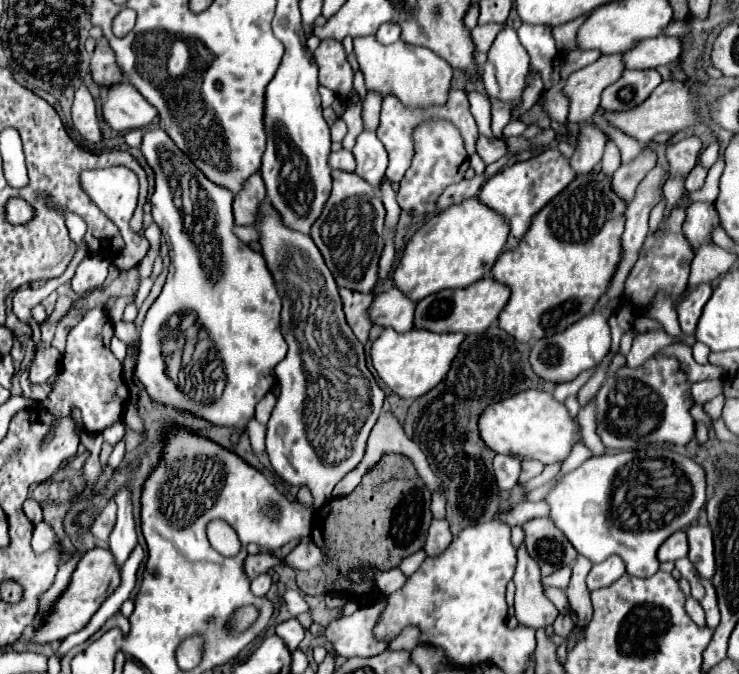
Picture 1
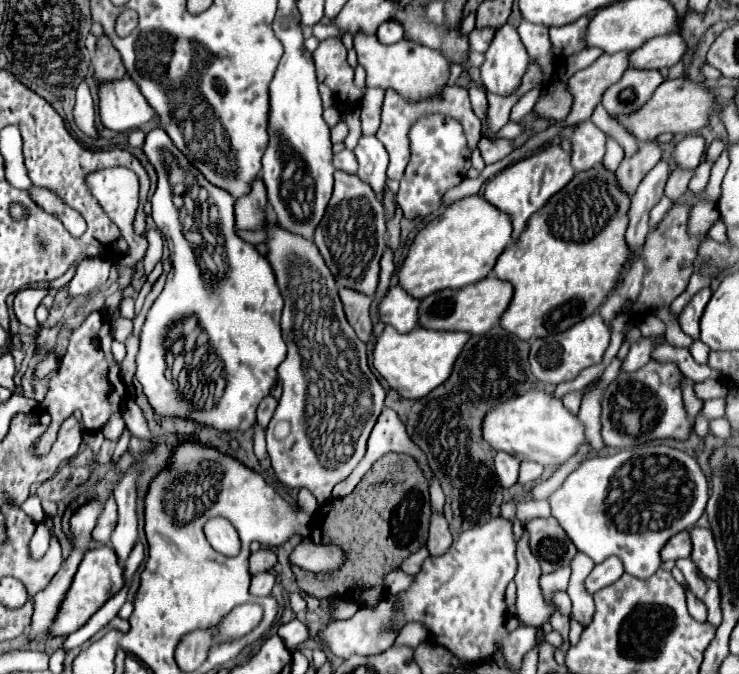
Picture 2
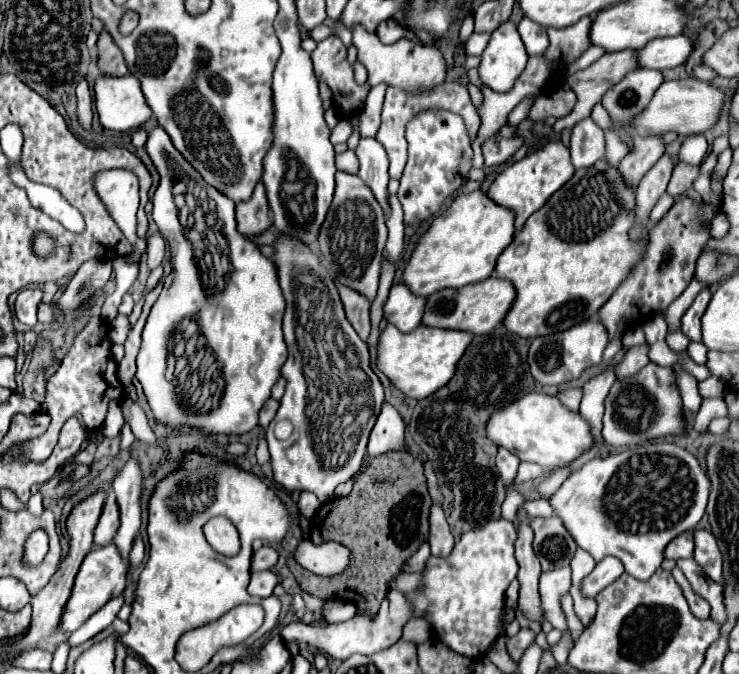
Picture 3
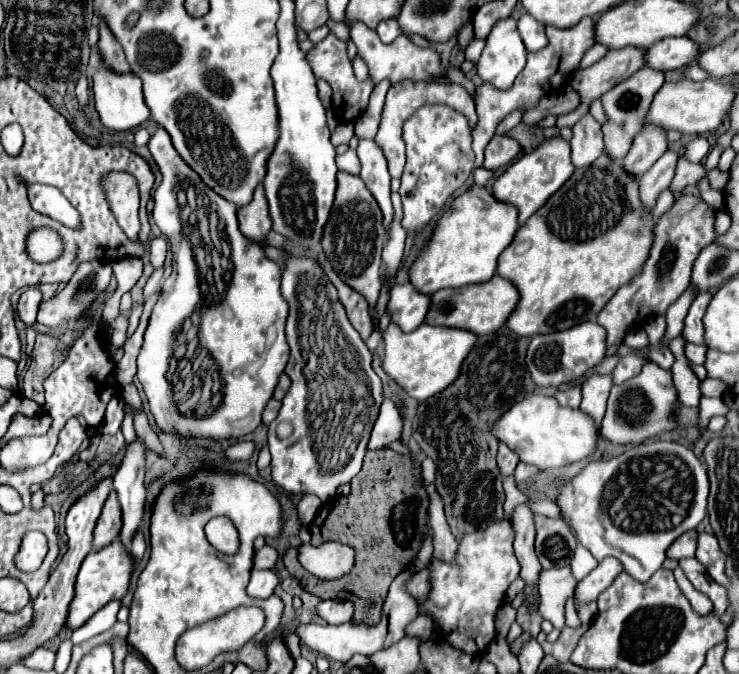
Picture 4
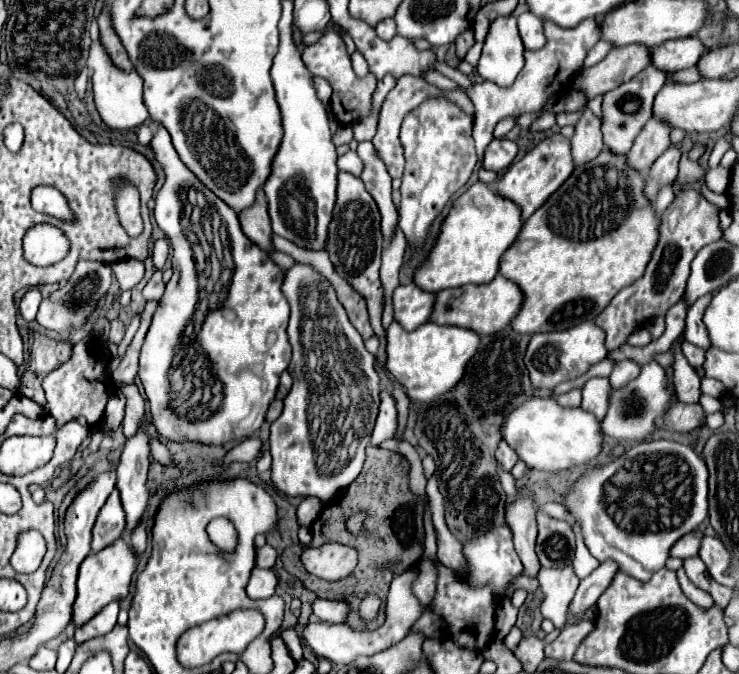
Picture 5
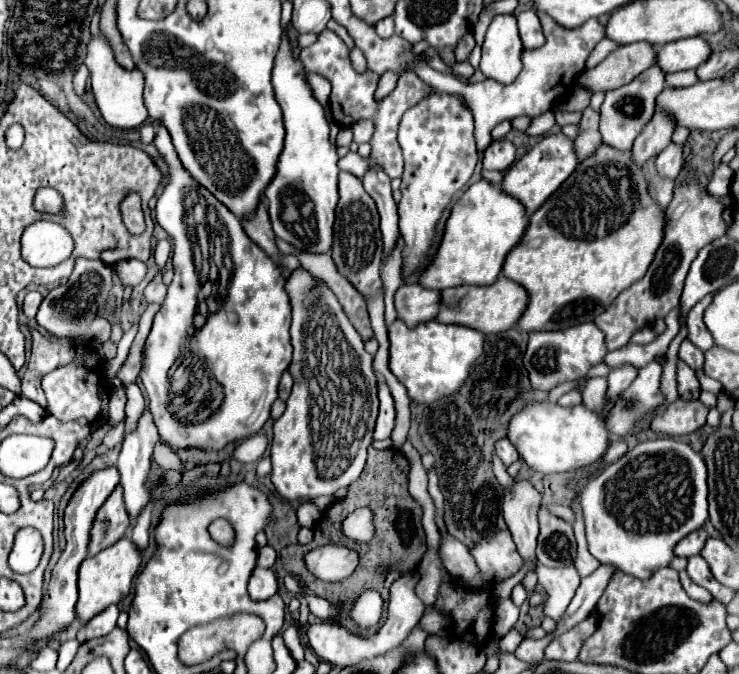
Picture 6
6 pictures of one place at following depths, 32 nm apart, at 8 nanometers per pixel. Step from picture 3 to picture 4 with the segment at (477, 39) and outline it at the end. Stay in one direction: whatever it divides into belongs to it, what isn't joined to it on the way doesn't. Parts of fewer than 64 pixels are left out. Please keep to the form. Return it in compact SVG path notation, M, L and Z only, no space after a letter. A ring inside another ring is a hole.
M472 38L472 42L466 48L466 60L478 60L482 54L482 48L486 44L486 38Z

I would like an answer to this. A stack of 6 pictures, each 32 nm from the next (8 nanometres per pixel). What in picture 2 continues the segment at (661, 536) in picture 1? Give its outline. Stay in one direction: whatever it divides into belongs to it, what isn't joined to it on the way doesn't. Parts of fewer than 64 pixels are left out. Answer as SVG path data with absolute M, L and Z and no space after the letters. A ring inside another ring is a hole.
M646 444L632 450L620 450L612 456L594 456L582 462L580 468L566 476L548 500L552 516L580 552L590 556L596 564L608 556L618 556L628 574L646 580L660 568L660 548L674 534L692 528L702 516L708 502L708 480L698 462L686 452L664 444Z

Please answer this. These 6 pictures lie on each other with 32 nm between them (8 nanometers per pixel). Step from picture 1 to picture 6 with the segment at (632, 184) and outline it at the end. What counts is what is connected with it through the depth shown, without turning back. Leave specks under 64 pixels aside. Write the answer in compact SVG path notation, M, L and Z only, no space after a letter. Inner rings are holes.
M656 112L652 116L652 120L644 126L640 136L634 140L632 162L640 164L640 168L644 168L648 164L648 160L656 158L670 144L672 132L674 132L674 124L672 124L670 116L664 112Z

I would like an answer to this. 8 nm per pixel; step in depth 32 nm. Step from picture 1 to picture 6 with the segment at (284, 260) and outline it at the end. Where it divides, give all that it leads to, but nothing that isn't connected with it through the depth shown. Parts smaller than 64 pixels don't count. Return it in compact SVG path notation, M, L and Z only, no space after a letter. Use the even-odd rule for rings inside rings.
M300 266L290 272L284 290L292 304L290 340L294 346L294 358L288 372L294 378L294 386L286 400L284 414L272 426L272 484L288 500L334 496L336 490L348 488L362 474L366 464L366 448L372 444L378 416L378 378L372 368L372 354L364 350L360 334L324 282Z

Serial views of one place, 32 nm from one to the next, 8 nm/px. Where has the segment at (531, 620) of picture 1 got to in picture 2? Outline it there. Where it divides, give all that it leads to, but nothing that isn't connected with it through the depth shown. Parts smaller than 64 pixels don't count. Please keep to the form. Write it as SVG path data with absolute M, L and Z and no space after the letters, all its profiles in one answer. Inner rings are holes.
M524 532L522 540L516 544L516 558L518 558L518 572L514 576L516 582L516 618L534 628L542 628L546 622L550 622L554 614L554 606L548 604L548 600L542 596L540 590L540 564L532 556L528 548L528 534Z

